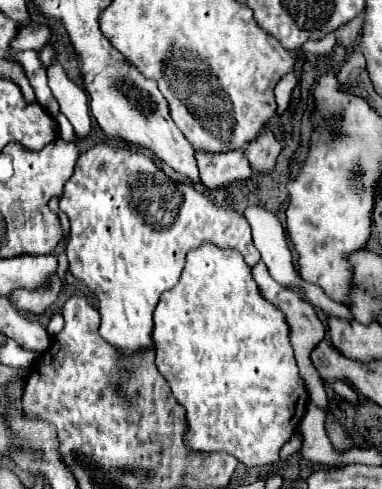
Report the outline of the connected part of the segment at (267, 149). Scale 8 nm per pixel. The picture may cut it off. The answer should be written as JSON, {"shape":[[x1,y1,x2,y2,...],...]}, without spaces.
{"shape":[[266,131,264,135,248,143,246,157,254,173,268,173,274,169,280,151,282,151,282,143,276,141,276,137,270,131]]}

